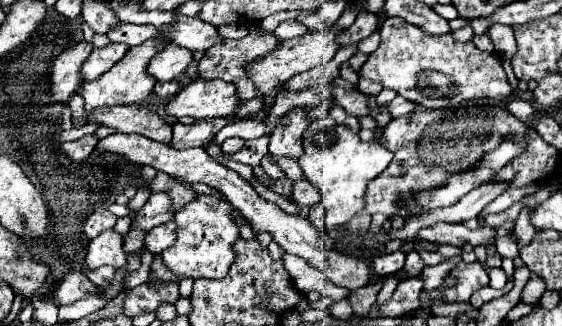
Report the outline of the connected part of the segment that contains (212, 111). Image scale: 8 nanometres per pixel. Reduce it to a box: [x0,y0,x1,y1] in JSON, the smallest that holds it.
[167,78,241,118]

